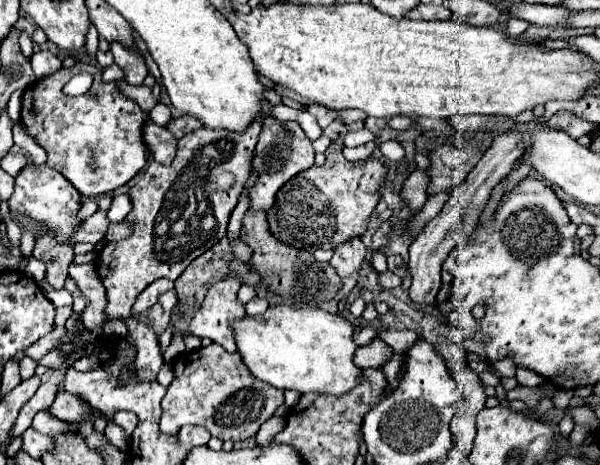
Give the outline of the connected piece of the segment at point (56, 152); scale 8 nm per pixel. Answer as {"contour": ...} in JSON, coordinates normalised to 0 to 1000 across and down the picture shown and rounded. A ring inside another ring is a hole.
{"contour":[[[128,135],[122,144],[102,144],[95,157],[85,157],[75,170],[62,170],[48,183],[35,213],[35,269],[75,325],[78,325],[78,355],[98,368],[122,402],[145,424],[158,424],[168,415],[182,415],[215,385],[222,385],[248,342],[248,320],[238,303],[238,269],[248,256],[248,243],[238,239],[222,213],[208,209],[195,178],[172,178],[168,153],[152,135]],[[132,153],[148,153],[155,161],[155,187],[132,209],[115,209],[105,200],[108,178]]]}

